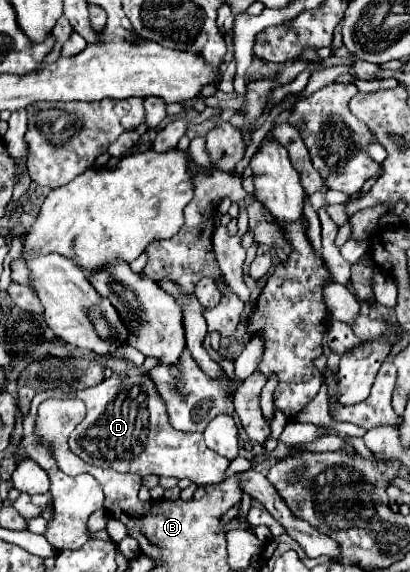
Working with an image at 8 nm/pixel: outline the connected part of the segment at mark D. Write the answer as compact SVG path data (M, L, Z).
M113 375L99 385L83 389L79 397L87 405L87 413L83 423L69 435L69 449L85 459L85 463L137 473L141 477L149 473L175 479L187 477L197 485L223 481L229 461L209 451L201 433L179 433L171 429L163 401L159 401L159 393L155 393L155 385L151 385L147 375Z

